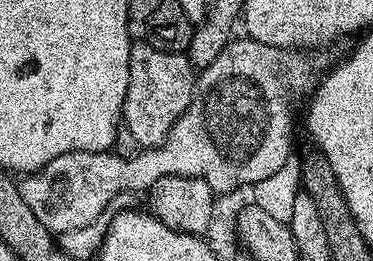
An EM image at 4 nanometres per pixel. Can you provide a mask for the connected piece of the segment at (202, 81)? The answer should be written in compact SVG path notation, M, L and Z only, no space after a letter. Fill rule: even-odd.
M233 39L210 63L210 67L199 70L196 89L192 93L190 107L174 123L168 138L155 149L141 148L133 157L119 157L116 151L86 151L79 149L66 155L50 159L39 173L29 173L19 178L20 194L34 211L34 219L42 223L54 235L72 233L92 225L111 206L120 193L139 194L147 191L158 179L166 175L186 175L205 181L217 195L232 193L243 185L254 187L262 179L274 175L289 164L292 153L292 124L296 121L296 104L307 98L318 84L316 65L307 52L299 49L280 49L278 46L258 43L251 39Z

